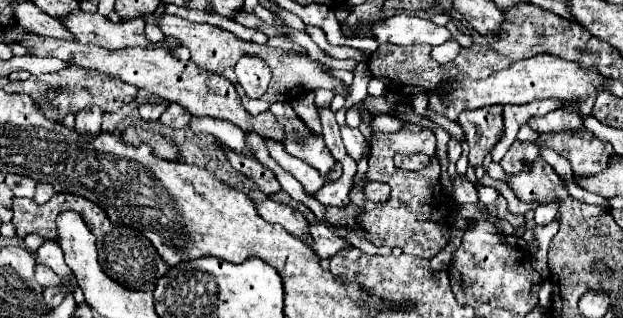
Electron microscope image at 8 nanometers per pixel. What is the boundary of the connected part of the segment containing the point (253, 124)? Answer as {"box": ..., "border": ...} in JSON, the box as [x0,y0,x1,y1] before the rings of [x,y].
{"box":[22,33,282,141],"border":[[[26,33],[22,45],[32,55],[38,55],[38,57],[58,57],[58,59],[66,61],[68,65],[82,65],[86,69],[96,69],[96,71],[102,71],[108,75],[116,75],[124,83],[136,85],[166,101],[186,107],[196,117],[206,115],[206,117],[228,119],[234,125],[238,125],[242,131],[256,131],[262,137],[272,137],[272,139],[282,141],[282,127],[278,125],[278,121],[274,121],[274,115],[270,111],[264,111],[256,117],[246,113],[246,109],[242,109],[242,103],[240,103],[240,97],[238,97],[234,85],[226,77],[220,77],[216,73],[206,73],[206,71],[198,69],[192,61],[178,61],[176,57],[170,55],[168,49],[134,47],[134,49],[114,49],[114,53],[110,53],[110,49],[102,49],[100,45],[82,45],[76,41],[38,37],[38,33]]]}

